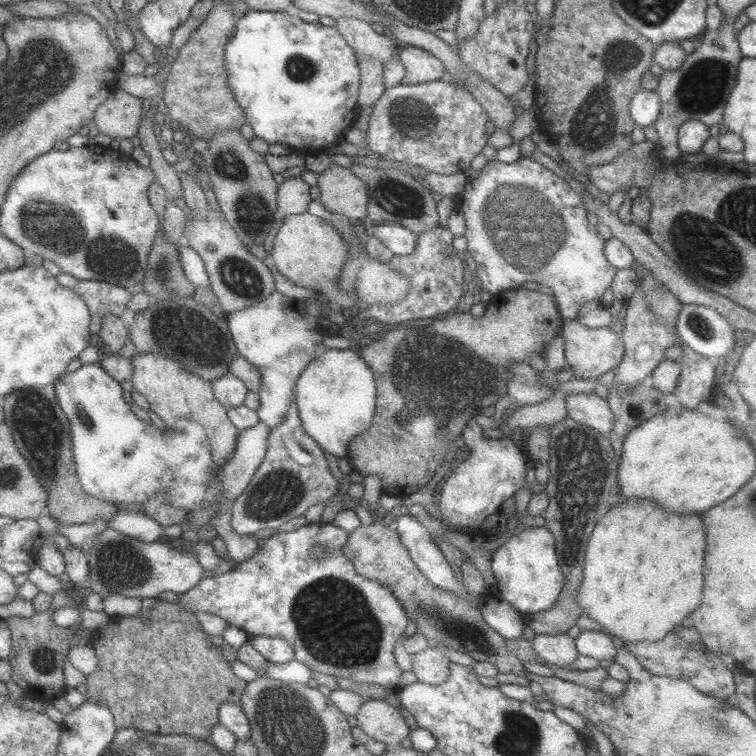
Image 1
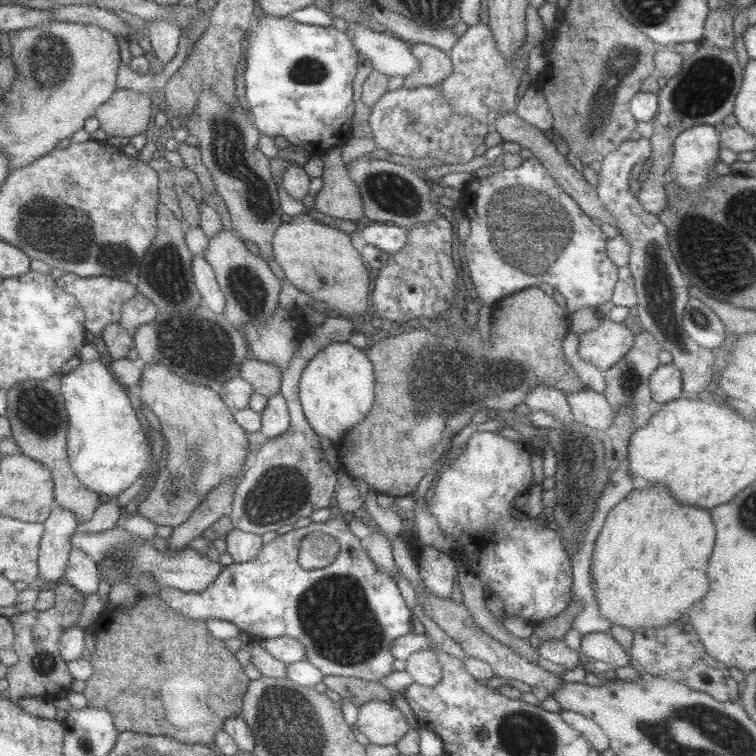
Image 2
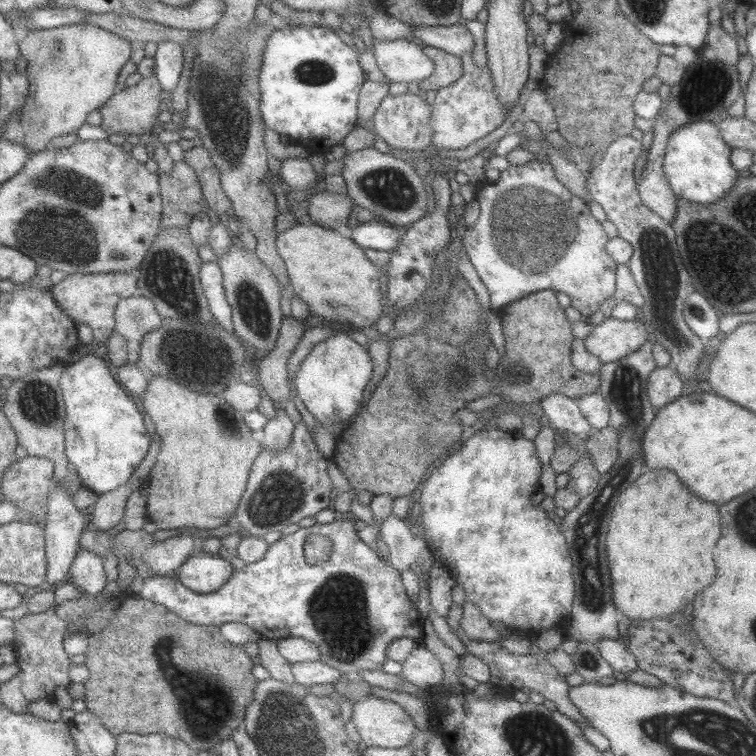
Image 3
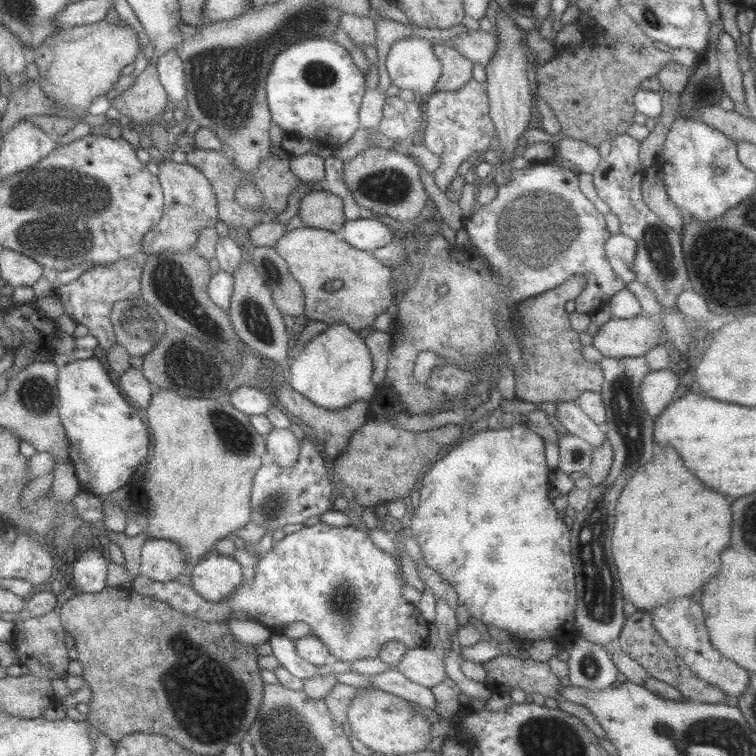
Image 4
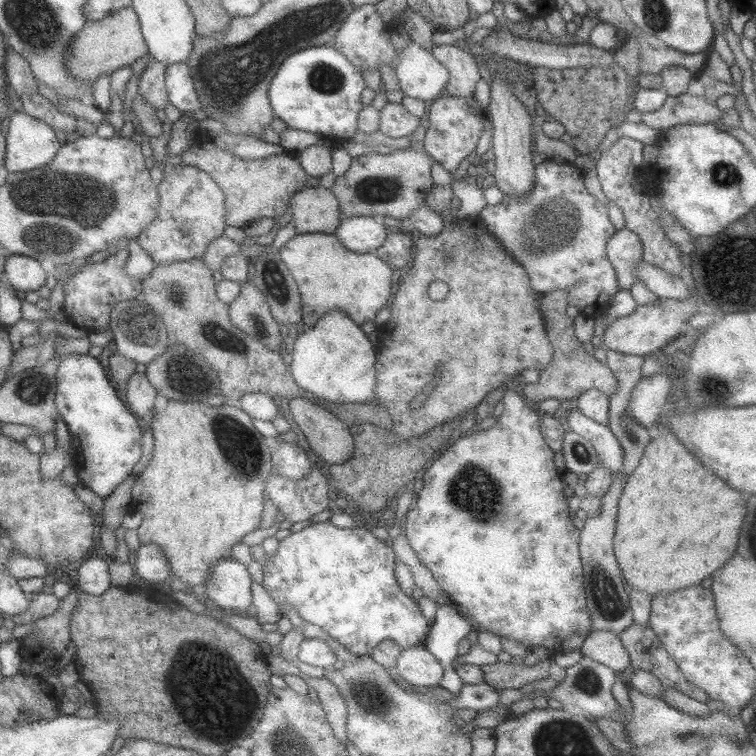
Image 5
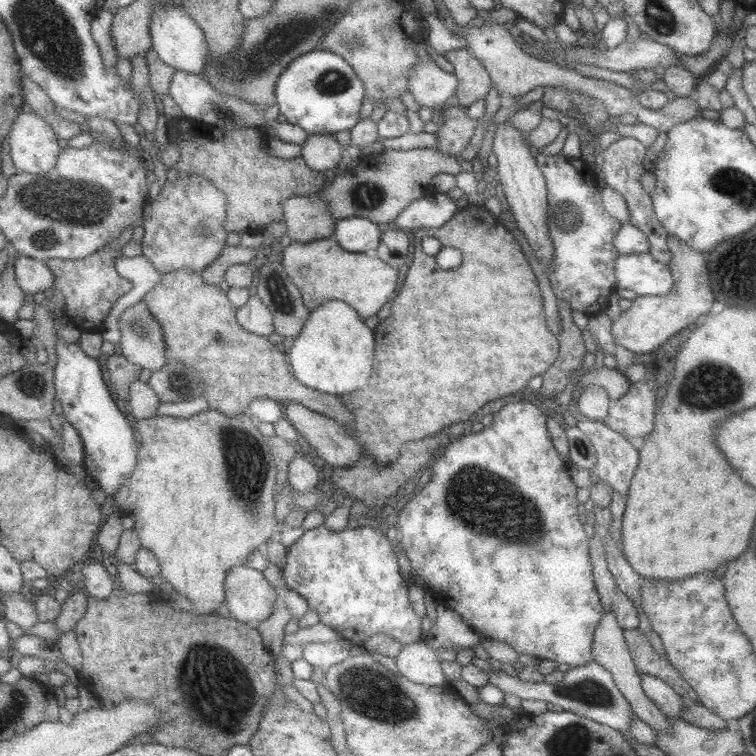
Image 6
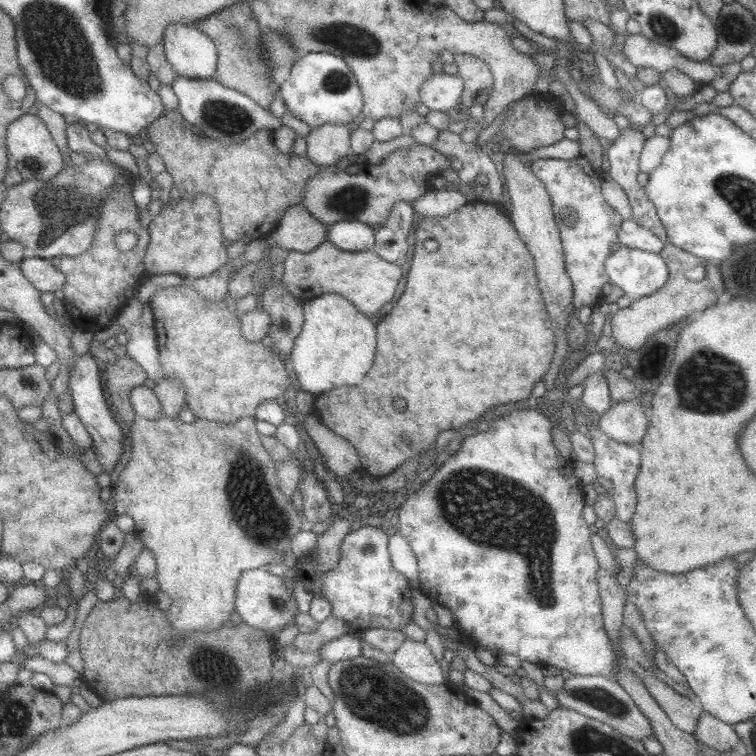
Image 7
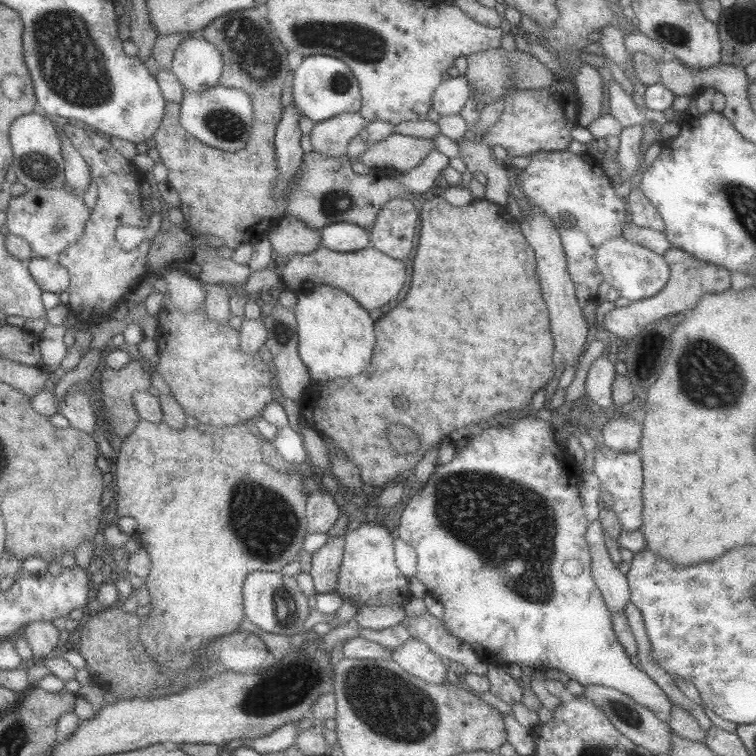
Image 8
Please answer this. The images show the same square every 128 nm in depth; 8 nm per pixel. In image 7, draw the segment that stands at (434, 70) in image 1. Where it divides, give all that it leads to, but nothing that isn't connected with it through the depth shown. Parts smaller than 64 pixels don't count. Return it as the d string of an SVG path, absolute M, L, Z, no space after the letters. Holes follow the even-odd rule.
M462 53L454 55L454 62L459 68L457 74L462 77L464 83L461 102L468 109L474 104L484 105L494 84L488 64L476 56Z

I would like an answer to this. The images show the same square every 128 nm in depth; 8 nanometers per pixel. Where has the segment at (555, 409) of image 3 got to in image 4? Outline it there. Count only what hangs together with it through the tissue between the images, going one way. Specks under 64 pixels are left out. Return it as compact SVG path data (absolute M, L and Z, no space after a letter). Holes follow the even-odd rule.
M558 401L556 417L568 430L567 434L582 438L593 447L599 447L607 439L605 427L596 425L574 401Z

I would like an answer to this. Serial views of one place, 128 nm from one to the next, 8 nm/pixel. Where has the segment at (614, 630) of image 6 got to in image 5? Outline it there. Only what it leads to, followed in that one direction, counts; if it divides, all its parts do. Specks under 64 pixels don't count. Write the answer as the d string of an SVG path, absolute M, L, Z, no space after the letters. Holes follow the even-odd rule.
M609 630L592 631L584 640L580 651L587 657L609 666L614 673L626 670L631 665L630 655L624 649L620 636Z

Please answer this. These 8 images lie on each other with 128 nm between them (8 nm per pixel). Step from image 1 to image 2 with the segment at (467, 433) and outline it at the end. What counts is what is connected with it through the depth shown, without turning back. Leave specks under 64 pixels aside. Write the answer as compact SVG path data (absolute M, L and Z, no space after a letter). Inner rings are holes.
M474 432L454 457L448 468L438 474L427 498L427 508L445 534L451 534L462 545L457 553L461 562L481 580L486 594L502 598L507 615L521 616L530 624L560 614L572 600L573 563L564 548L561 534L555 528L530 522L514 508L514 498L530 490L533 480L530 450L526 443L507 440L497 432Z

